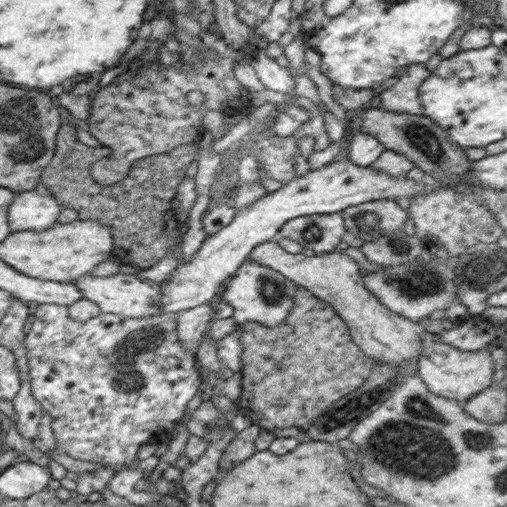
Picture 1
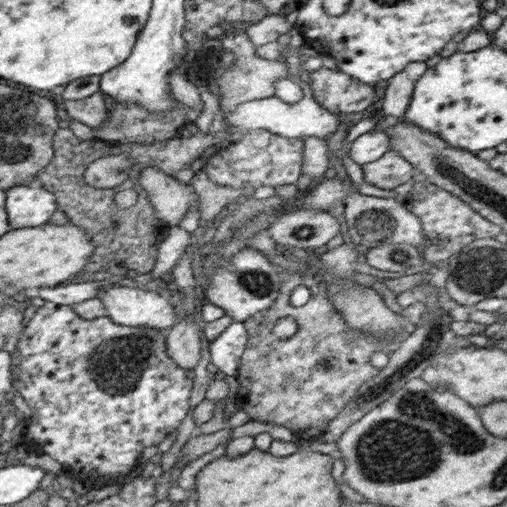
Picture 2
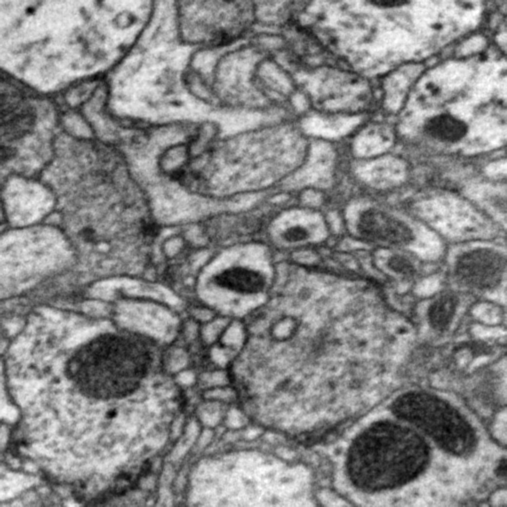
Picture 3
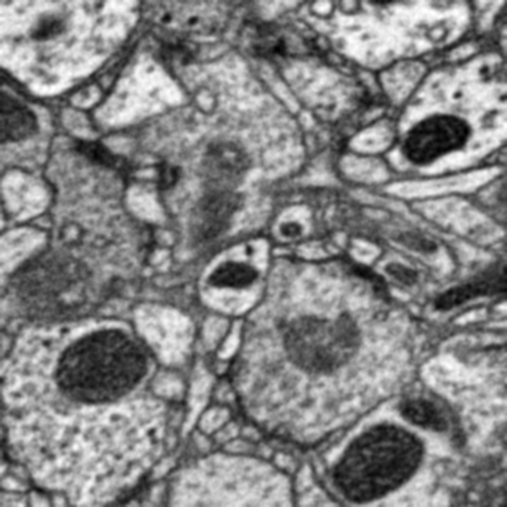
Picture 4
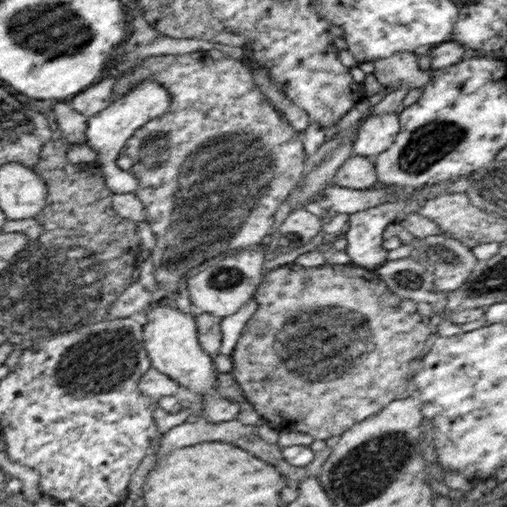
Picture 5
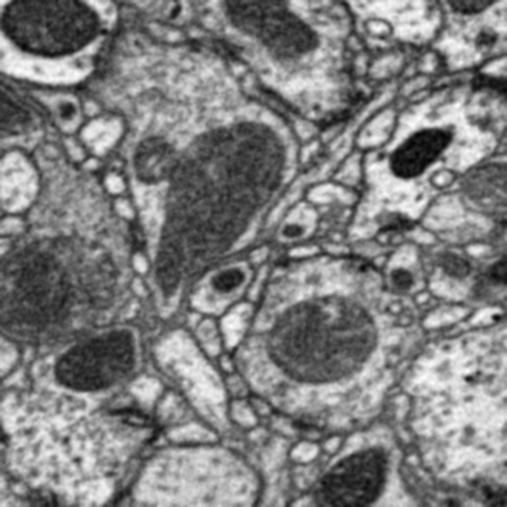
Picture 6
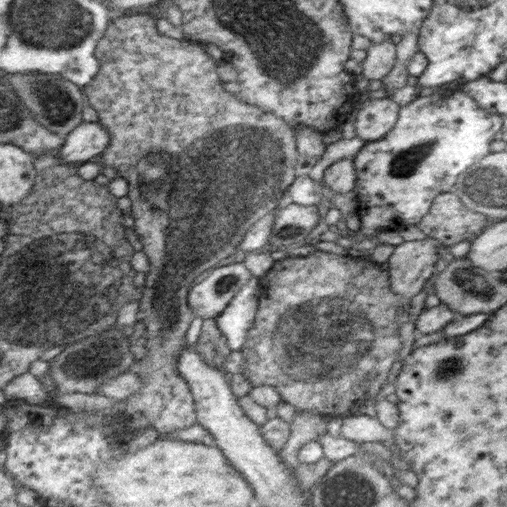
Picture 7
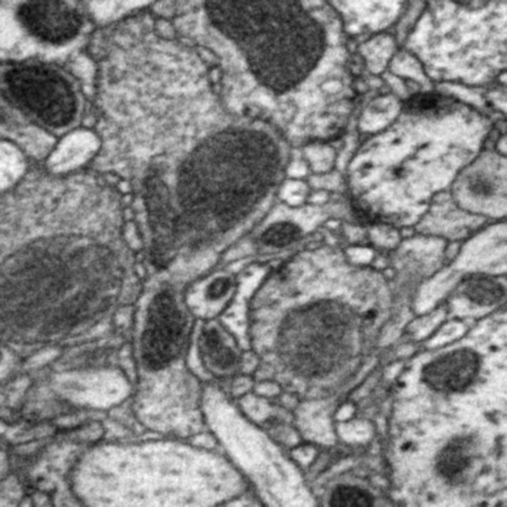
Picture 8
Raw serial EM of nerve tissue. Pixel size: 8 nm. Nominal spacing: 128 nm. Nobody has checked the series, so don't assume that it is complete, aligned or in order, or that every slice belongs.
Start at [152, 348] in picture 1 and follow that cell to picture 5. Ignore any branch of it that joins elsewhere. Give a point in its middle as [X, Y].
[72, 408]

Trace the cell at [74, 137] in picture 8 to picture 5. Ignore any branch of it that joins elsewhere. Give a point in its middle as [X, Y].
[110, 129]

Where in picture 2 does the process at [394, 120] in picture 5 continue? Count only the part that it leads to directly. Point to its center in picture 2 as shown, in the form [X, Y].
[371, 146]

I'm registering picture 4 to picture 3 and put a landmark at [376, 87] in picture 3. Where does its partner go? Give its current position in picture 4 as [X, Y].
[376, 87]

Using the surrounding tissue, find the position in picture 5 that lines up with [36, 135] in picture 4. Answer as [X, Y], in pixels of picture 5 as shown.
[35, 138]

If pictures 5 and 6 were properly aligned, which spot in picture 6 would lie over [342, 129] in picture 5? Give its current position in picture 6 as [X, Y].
[341, 127]

